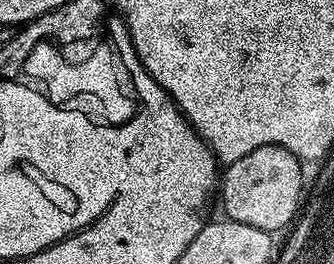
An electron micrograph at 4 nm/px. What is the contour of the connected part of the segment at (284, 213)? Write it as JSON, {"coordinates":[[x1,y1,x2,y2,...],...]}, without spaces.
{"coordinates":[[258,146,258,150,250,150,238,162,227,165,222,172,222,183,218,188,218,196,224,199,223,215,234,222,246,222,246,226,258,226,258,230,273,234,283,233,295,221,298,215,298,207,301,205,300,190,305,185,306,179,300,169,300,159,290,150,282,146]]}

